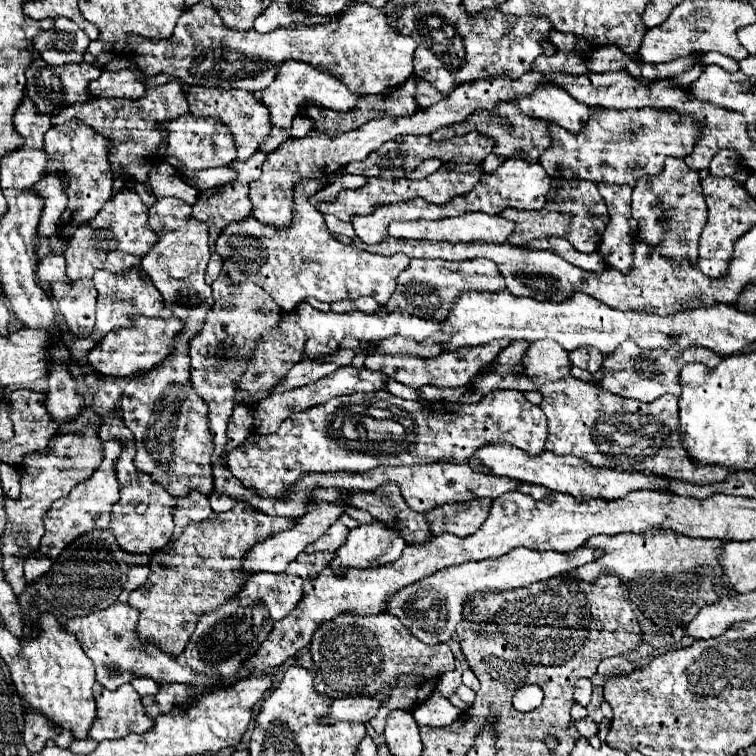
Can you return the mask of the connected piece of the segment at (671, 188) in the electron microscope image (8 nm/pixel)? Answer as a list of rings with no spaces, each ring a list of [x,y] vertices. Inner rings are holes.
[[[667,159],[665,161],[665,169],[663,169],[661,175],[649,177],[649,179],[639,179],[637,187],[633,189],[633,195],[631,195],[631,217],[629,217],[629,225],[633,229],[633,237],[637,241],[645,241],[649,247],[659,247],[659,253],[663,257],[677,259],[677,261],[685,261],[687,259],[695,267],[695,263],[699,259],[699,237],[701,237],[701,231],[705,227],[707,217],[707,205],[703,191],[701,191],[699,175],[693,169],[689,169],[683,159]]]

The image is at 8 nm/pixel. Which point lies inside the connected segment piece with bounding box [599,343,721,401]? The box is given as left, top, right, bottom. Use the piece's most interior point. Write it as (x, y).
(631, 371)

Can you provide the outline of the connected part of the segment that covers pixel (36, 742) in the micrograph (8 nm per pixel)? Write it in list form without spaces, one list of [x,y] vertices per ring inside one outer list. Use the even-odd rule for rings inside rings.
[[[27,709],[23,739],[25,739],[25,745],[31,753],[39,753],[45,747],[45,743],[55,740],[59,733],[61,731],[57,731],[57,727],[53,727],[53,723],[49,723],[43,715],[37,715]]]

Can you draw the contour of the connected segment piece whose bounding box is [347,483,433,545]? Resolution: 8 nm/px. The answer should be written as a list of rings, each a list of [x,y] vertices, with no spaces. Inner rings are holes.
[[[385,483],[381,491],[361,491],[349,495],[347,499],[351,505],[369,511],[377,521],[397,529],[407,545],[419,545],[433,537],[425,515],[407,507],[405,499],[401,499],[401,493],[391,483]]]

